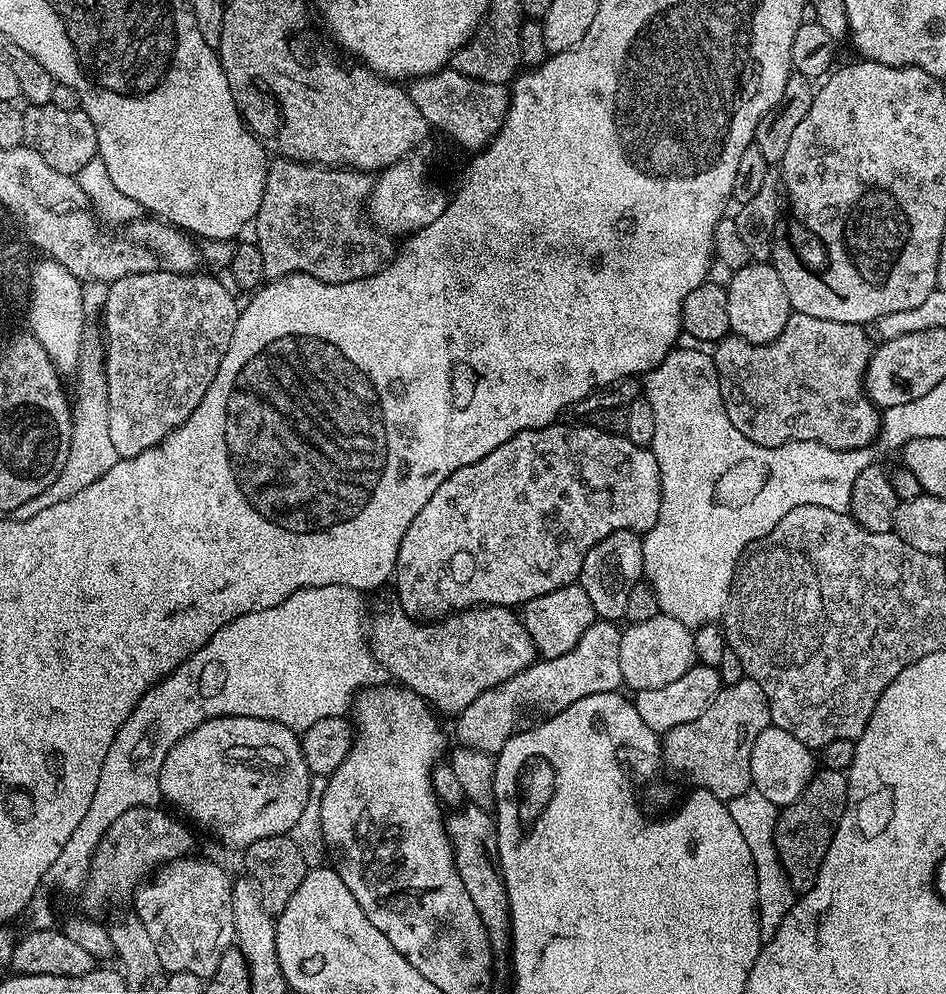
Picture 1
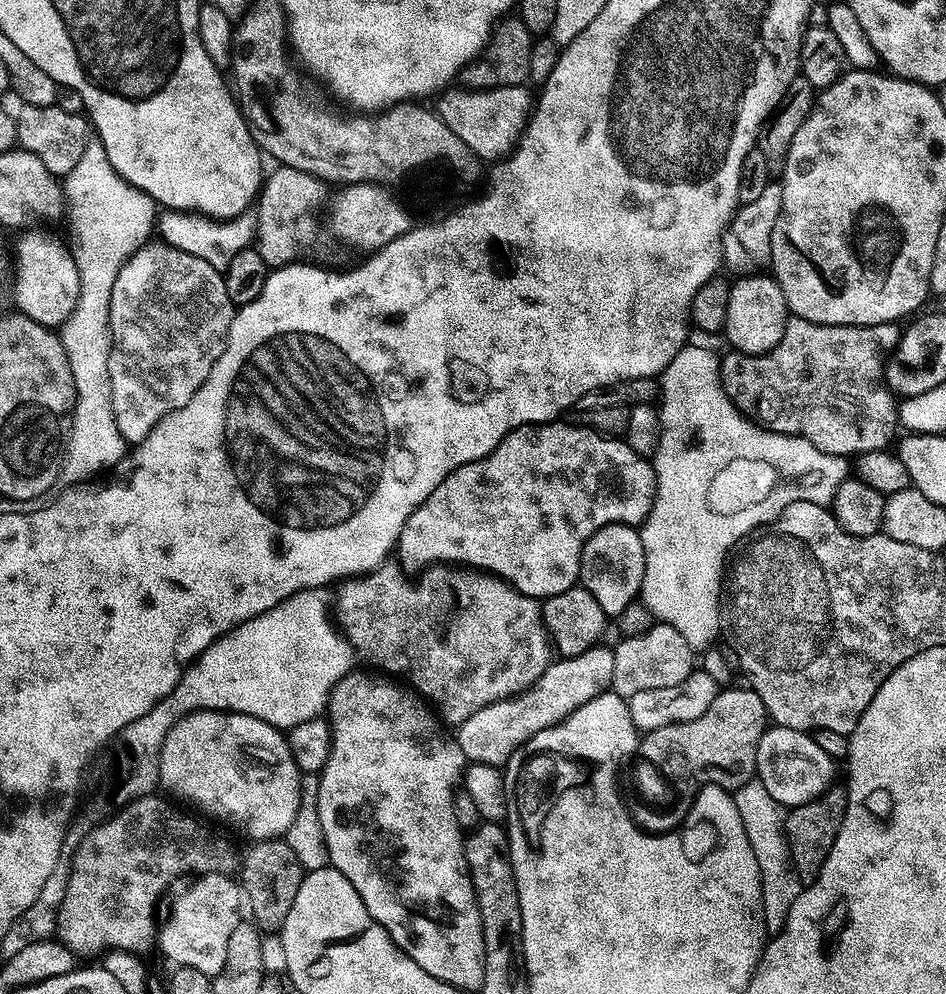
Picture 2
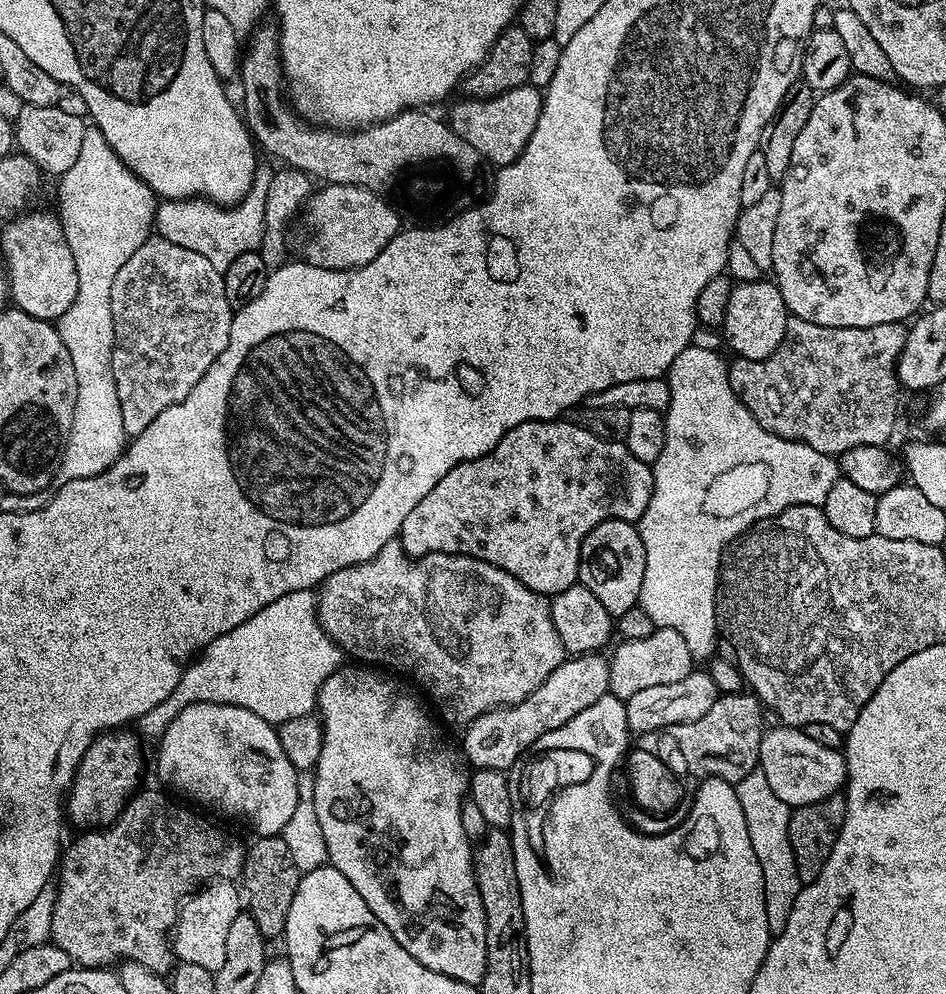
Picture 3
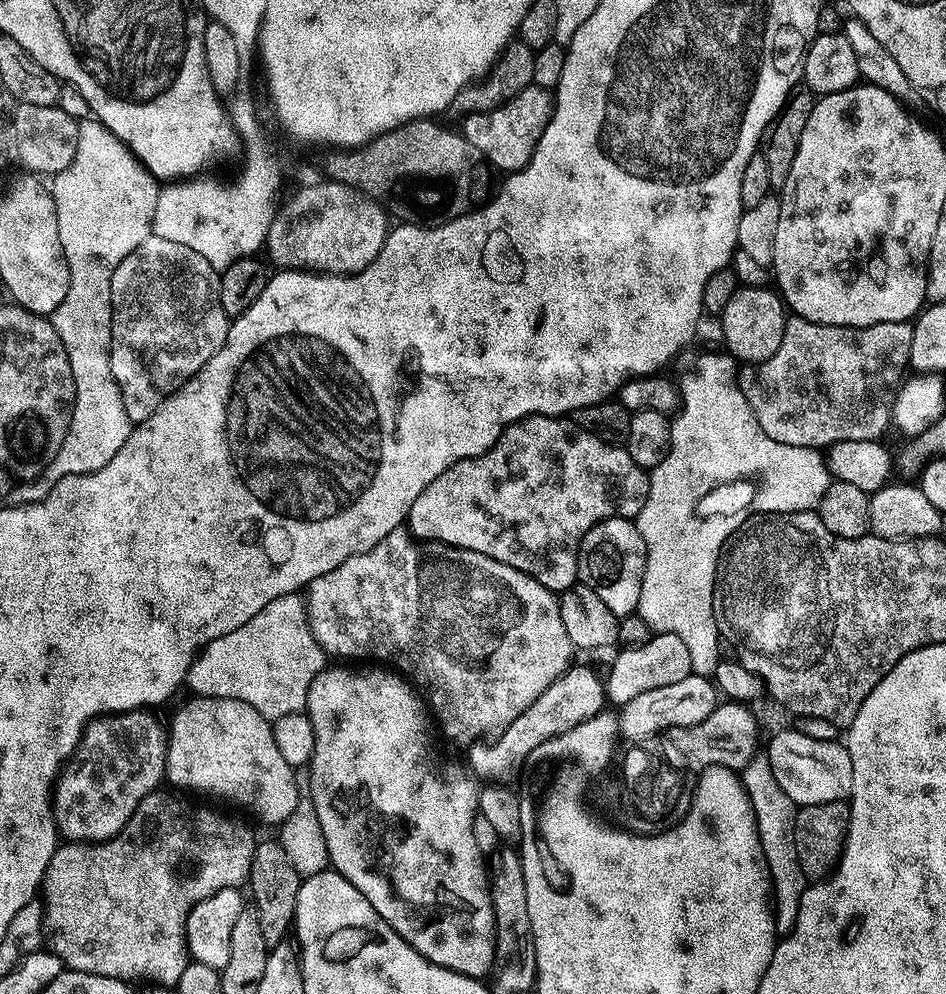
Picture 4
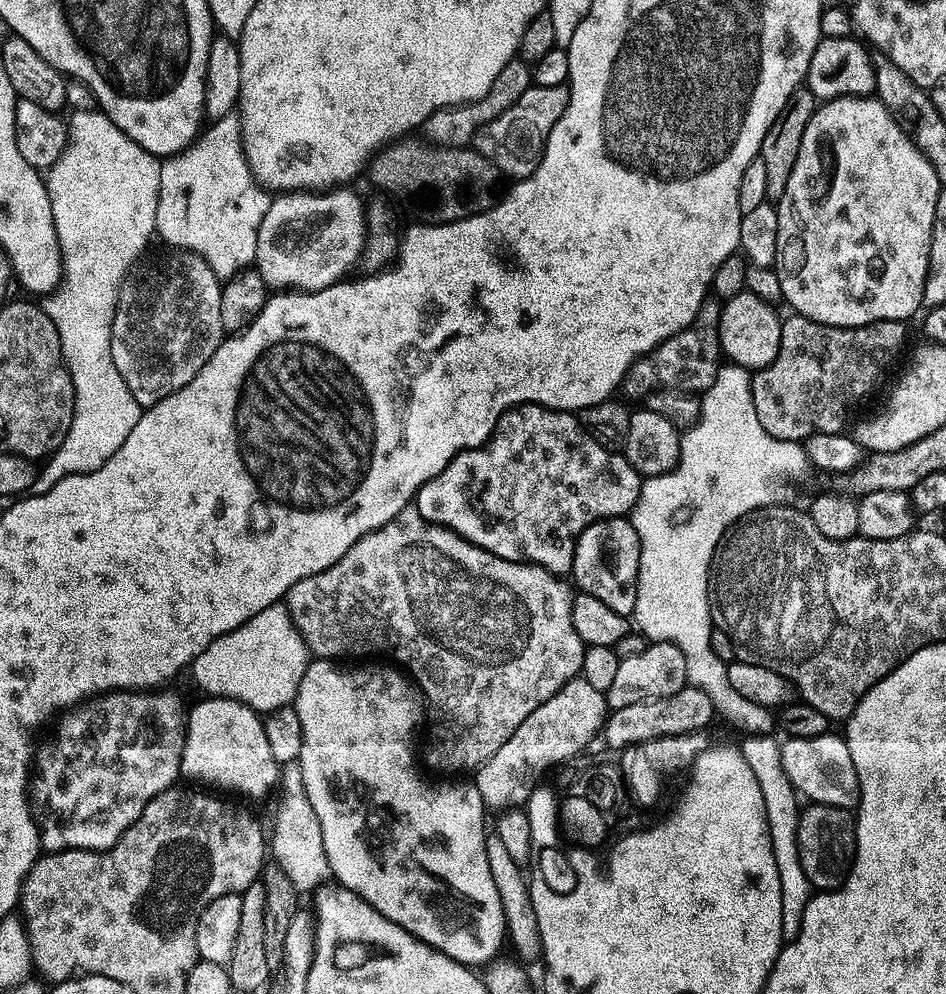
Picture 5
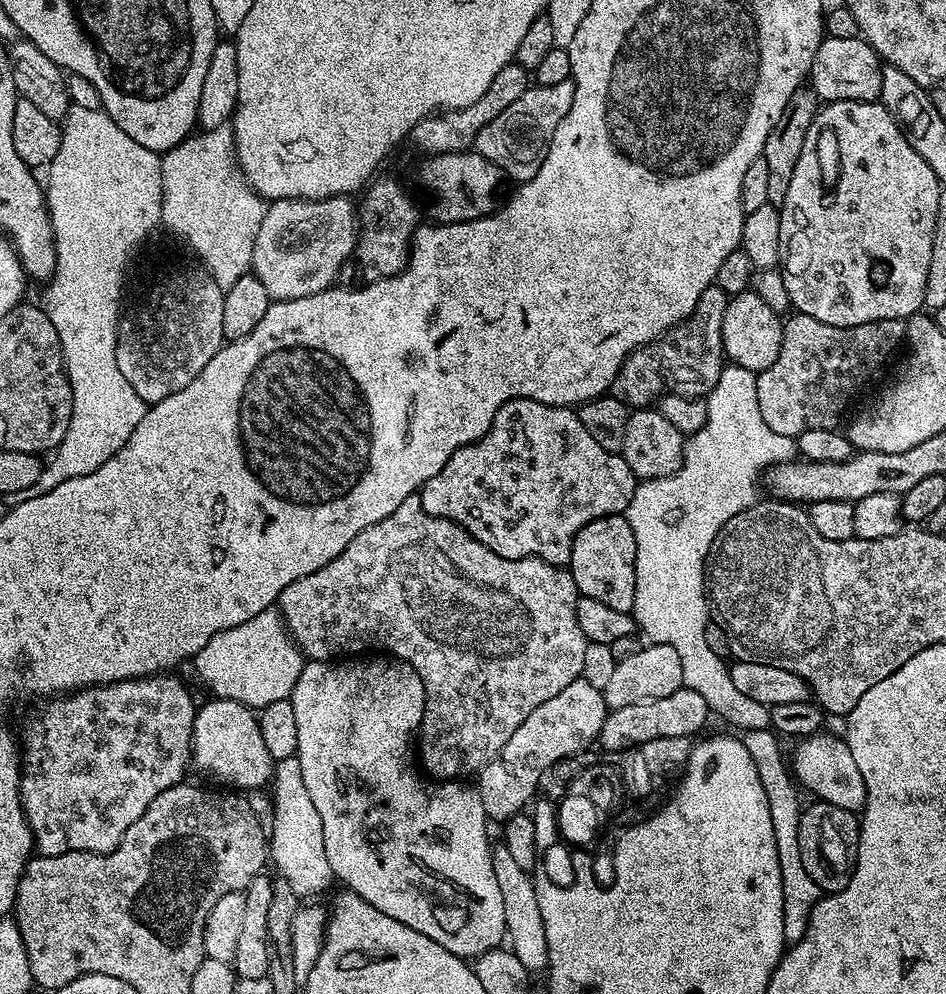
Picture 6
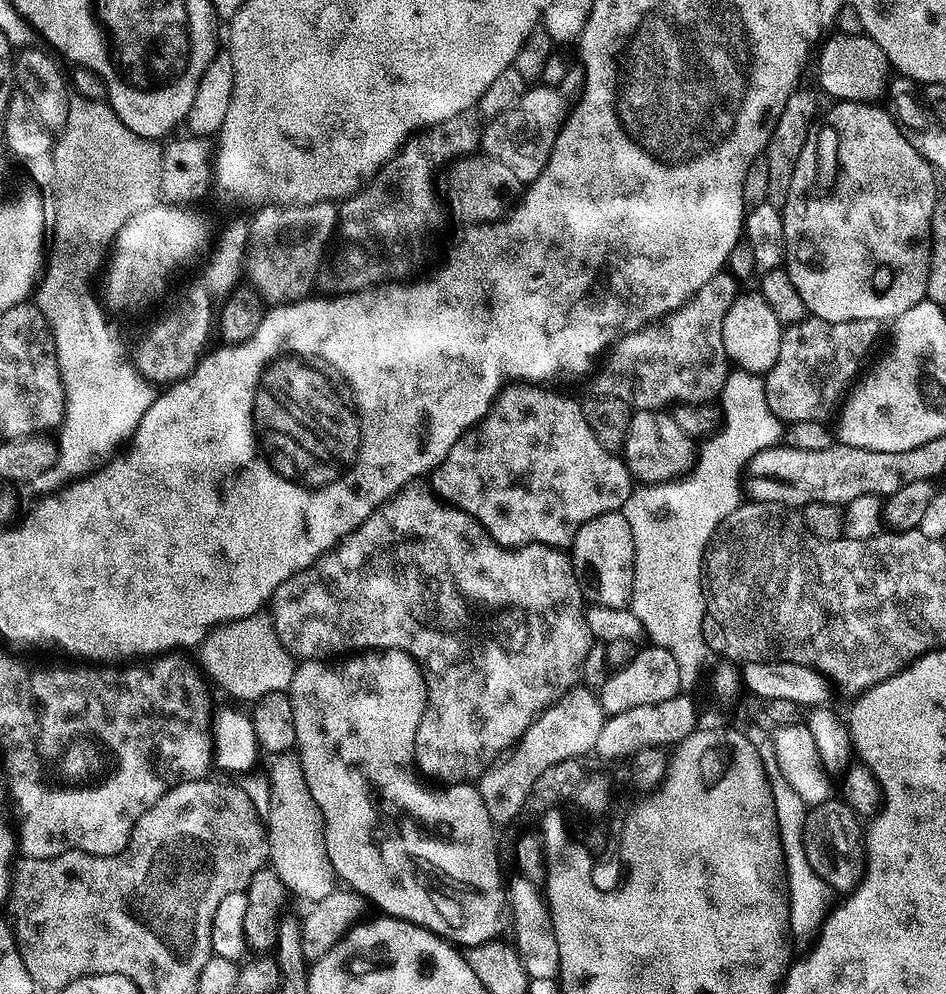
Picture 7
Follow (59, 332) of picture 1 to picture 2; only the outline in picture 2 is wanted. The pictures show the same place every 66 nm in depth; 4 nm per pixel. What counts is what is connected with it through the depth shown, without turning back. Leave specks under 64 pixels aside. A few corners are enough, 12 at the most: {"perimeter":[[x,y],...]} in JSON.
{"perimeter":[[48,234],[16,251],[17,309],[56,330],[80,283],[75,255]]}

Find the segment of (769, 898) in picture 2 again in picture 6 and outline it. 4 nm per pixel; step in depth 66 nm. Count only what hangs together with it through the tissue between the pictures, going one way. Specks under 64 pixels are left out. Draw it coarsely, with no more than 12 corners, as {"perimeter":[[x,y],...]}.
{"perimeter":[[742,736],[762,778],[782,870],[784,938],[804,937],[822,889],[798,850],[802,811],[781,737]]}

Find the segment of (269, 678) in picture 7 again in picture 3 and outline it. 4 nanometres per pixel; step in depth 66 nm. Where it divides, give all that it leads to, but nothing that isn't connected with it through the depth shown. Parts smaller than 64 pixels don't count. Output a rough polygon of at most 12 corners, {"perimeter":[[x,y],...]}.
{"perimeter":[[291,592],[214,638],[140,717],[160,738],[187,704],[273,726],[309,715],[340,648],[317,593]]}

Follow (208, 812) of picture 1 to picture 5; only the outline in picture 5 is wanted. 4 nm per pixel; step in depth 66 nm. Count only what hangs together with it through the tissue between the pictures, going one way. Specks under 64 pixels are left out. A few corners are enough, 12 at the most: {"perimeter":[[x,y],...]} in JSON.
{"perimeter":[[207,697],[185,719],[180,776],[252,800],[281,765],[259,713]]}

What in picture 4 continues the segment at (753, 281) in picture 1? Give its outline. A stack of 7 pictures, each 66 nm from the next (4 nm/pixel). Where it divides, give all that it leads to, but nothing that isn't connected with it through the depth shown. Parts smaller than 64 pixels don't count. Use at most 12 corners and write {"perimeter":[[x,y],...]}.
{"perimeter":[[740,286],[718,315],[723,347],[758,366],[782,343],[779,291]]}

